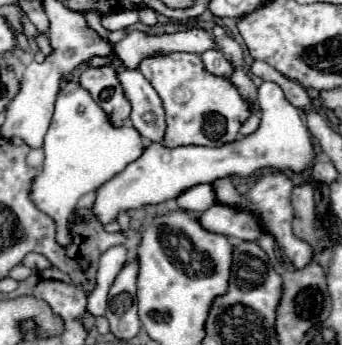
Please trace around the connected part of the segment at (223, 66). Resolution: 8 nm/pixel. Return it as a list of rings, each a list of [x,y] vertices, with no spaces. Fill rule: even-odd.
[[[209,49],[205,53],[201,53],[201,61],[203,61],[203,67],[211,73],[211,75],[217,75],[217,77],[223,77],[223,79],[229,79],[235,71],[235,67],[231,65],[229,59],[225,59],[225,55],[217,49]]]

